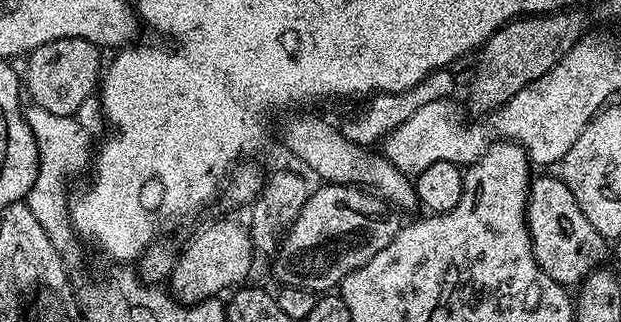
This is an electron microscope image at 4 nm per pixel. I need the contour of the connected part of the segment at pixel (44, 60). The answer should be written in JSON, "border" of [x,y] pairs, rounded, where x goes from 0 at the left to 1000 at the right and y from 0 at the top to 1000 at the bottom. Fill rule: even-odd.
{"border":[[[92,118],[72,143],[58,149],[42,177],[43,236],[40,224],[40,286],[50,295],[48,320],[66,342],[79,342],[79,354],[105,360],[122,357],[130,317],[155,295],[163,261],[163,196],[159,199],[161,152],[137,118]]]}

